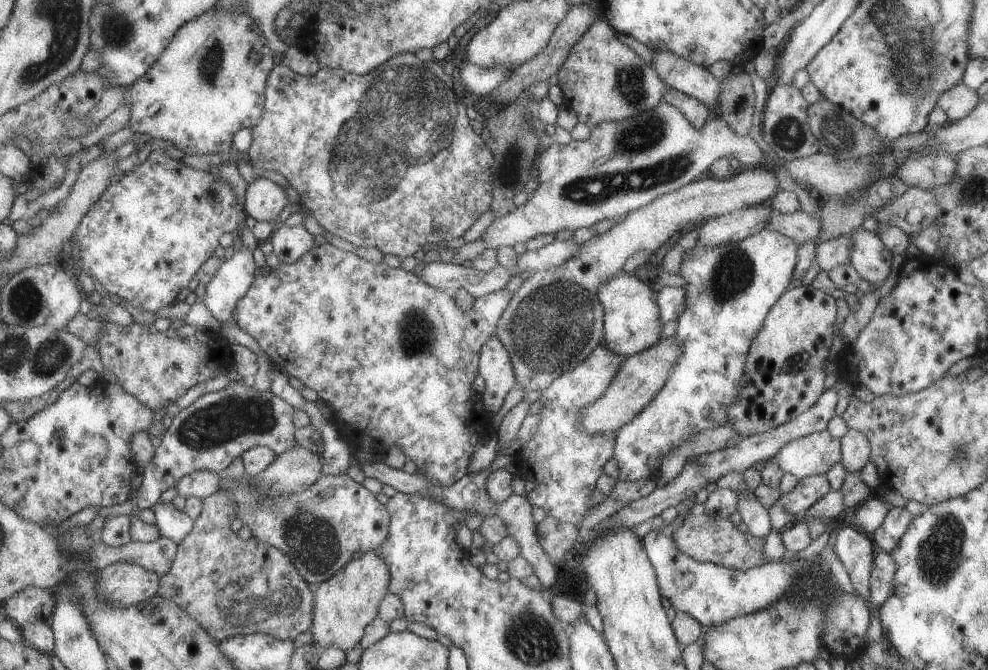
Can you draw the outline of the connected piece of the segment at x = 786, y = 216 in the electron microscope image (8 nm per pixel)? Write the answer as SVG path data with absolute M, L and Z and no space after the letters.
M800 208L793 213L773 212L766 229L776 231L789 238L797 247L804 242L816 242L821 233L820 218L802 212Z

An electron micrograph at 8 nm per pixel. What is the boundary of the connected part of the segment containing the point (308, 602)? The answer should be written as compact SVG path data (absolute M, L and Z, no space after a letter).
M217 490L214 494L201 499L201 513L193 520L192 530L186 535L179 544L177 544L175 559L173 560L170 570L164 575L158 578L158 588L156 595L159 597L171 600L179 608L183 608L205 632L212 638L212 640L219 644L224 639L232 638L235 636L249 635L250 633L260 633L270 635L277 639L286 639L293 641L298 634L309 631L312 622L313 615L313 598L308 585L302 580L302 577L295 571L293 564L274 547L262 544L255 538L249 540L240 540L236 534L233 534L229 529L230 513L233 510L232 503L228 500L228 497L221 491Z

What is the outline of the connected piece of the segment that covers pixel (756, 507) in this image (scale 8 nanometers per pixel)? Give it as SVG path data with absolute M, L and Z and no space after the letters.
M751 491L737 494L736 511L740 514L741 521L745 523L747 533L755 539L765 539L772 530L767 509L763 509Z

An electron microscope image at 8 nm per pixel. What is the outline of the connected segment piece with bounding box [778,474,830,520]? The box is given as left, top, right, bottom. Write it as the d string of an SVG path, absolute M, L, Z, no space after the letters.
M824 474L804 477L797 481L797 485L787 494L781 494L778 502L784 512L794 519L801 520L817 500L830 492L830 487Z

